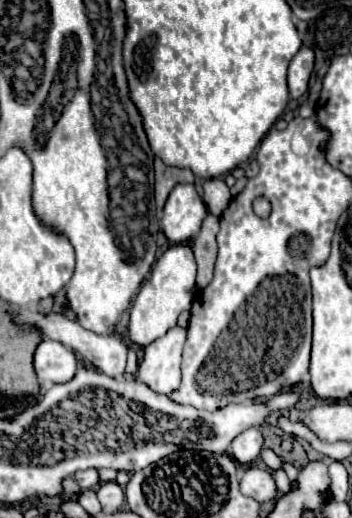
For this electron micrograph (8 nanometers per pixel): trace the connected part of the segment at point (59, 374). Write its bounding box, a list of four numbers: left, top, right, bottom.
[35,339,75,383]

